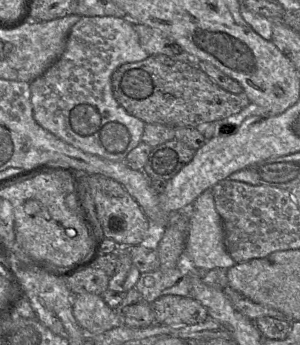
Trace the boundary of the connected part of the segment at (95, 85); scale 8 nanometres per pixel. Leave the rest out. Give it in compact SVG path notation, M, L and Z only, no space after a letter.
M83 16L72 27L61 56L30 83L33 117L44 129L66 143L92 155L123 162L141 141L145 123L130 115L114 98L112 74L123 64L139 62L148 57L134 30L134 23L125 18Z

